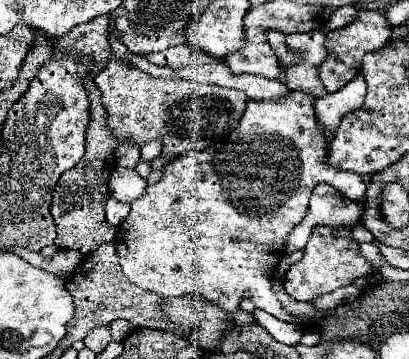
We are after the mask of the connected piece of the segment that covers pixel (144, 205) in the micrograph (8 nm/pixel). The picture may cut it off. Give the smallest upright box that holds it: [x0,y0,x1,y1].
[115,92,365,322]

